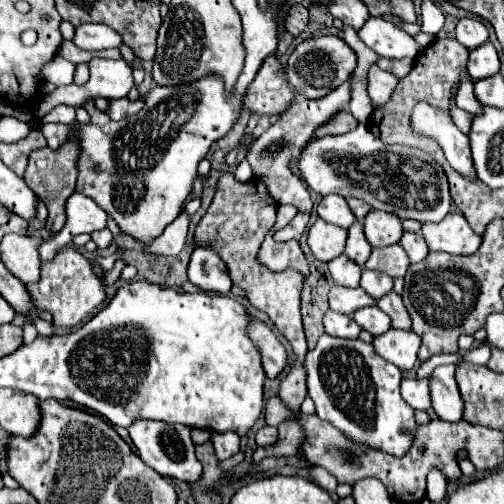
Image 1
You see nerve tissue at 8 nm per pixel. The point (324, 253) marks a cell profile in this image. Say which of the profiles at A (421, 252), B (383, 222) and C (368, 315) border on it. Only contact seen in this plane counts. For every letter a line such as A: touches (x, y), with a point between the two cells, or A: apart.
A: apart
B: apart
C: apart

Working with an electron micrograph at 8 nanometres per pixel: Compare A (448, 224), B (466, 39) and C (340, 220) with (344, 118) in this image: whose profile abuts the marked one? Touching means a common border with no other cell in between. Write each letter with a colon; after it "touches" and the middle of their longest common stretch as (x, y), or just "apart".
A: apart
B: apart
C: apart

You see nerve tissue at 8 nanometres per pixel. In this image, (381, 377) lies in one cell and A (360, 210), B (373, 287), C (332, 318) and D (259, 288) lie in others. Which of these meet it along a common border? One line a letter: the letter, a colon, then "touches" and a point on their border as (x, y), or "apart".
A: apart
B: apart
C: touches (340, 337)
D: touches (306, 374)

